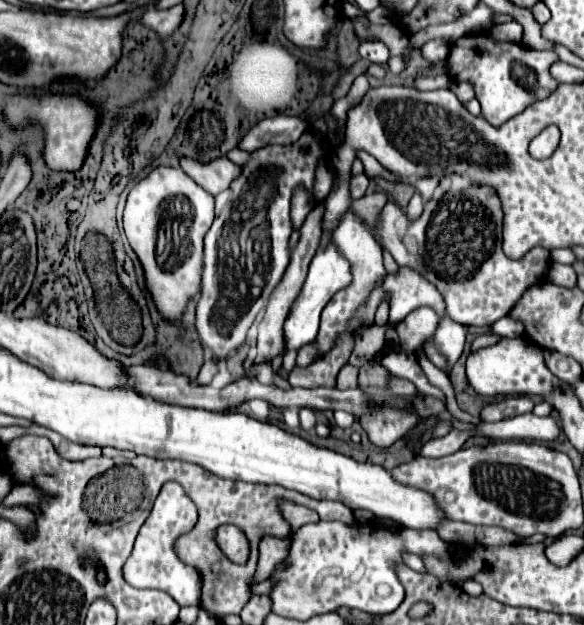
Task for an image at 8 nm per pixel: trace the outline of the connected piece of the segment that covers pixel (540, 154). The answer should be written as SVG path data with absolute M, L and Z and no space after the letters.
M548 126L530 142L530 154L538 160L550 158L558 144L560 144L560 130L556 126Z

